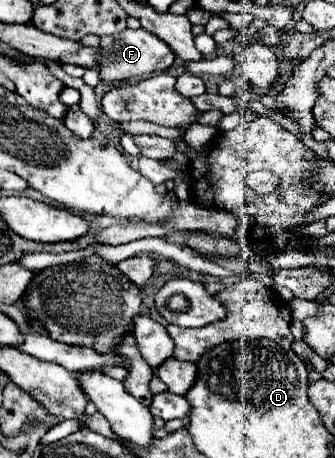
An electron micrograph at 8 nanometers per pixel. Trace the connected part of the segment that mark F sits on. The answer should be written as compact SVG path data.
M125 29L117 37L101 37L99 47L101 47L99 61L103 65L103 71L99 75L101 75L101 81L107 85L123 79L137 79L153 71L163 71L171 67L175 59L175 53L169 49L169 45L165 45L165 41L153 37L153 33L145 29Z

